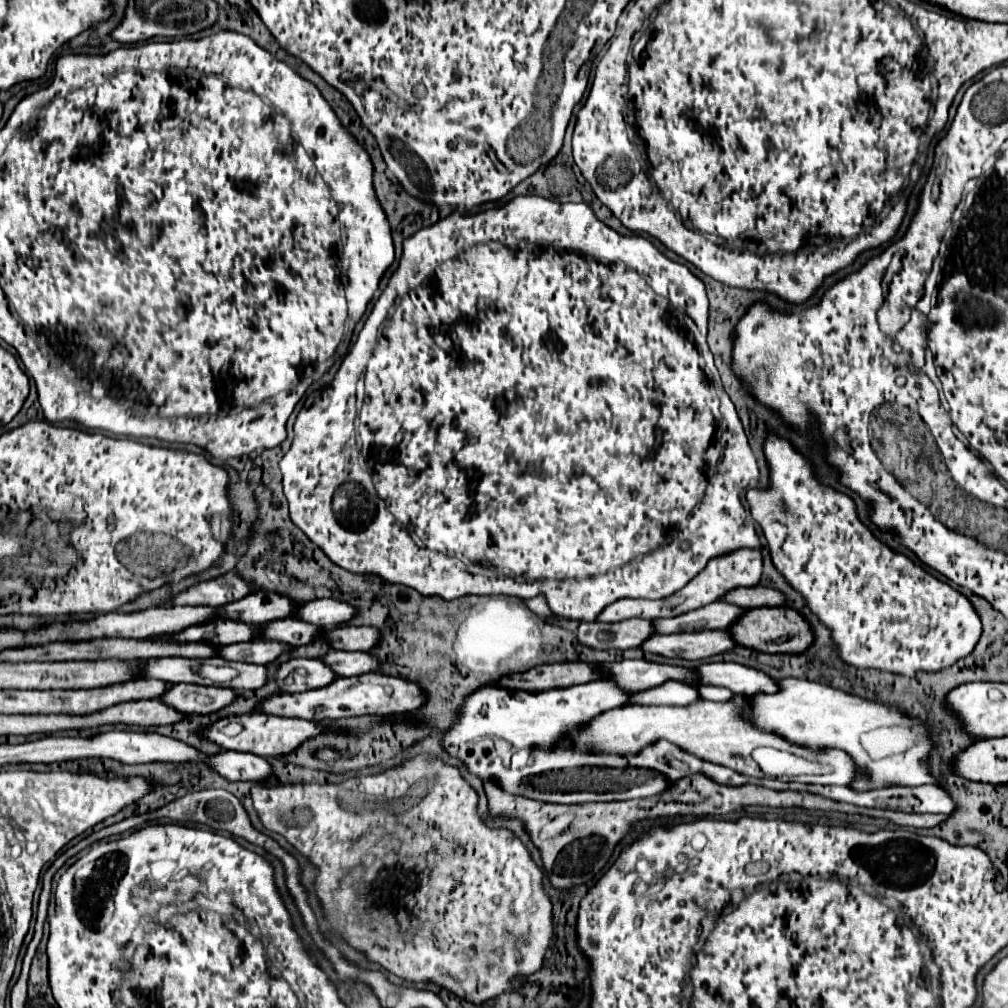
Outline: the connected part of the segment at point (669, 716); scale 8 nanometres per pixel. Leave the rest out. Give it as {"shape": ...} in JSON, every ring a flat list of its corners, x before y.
{"shape":[[734,696,728,702,716,704,708,700,696,700,688,706,630,706,630,708,618,708,614,712,604,712,602,716,594,718,592,724,582,728,582,732,576,732,574,738,584,748,598,748,598,752,614,752,614,754,626,754,626,752,638,752,638,748,644,748,646,744,654,744,654,740,666,738,672,744,678,744,680,748,686,748,688,752,694,752,694,756,702,760,710,760,714,764,722,764,728,768,734,768,736,772,742,772,752,778,764,778,764,772,760,766,752,760,752,750,758,746,772,746,776,750,790,752,794,756,814,760,820,764,828,764,832,768,832,774,816,776,818,784,840,784,850,786,860,778,858,766,854,760,836,748,822,748,814,750,808,746,798,746,788,742,786,738,764,732,758,726,754,726,746,718,746,696]]}

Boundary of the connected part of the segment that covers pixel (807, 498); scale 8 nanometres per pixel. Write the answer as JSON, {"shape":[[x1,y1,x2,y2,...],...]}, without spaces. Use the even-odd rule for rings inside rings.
{"shape":[[768,436,766,444,764,444,764,454,766,454,766,460,770,464,770,488,768,490,750,490,746,494,748,498,748,504,750,504,750,512,752,512,752,518,762,526,764,530,764,536,768,540,768,548,770,548,770,556,772,556,772,562,774,566,786,574,787,582,790,582,798,592,802,592,802,596,808,600,808,606,812,608,812,612,832,630,832,638,834,638,834,644,838,646,838,652,840,652,840,658,852,666,858,666,858,668,878,668,878,670,884,670,884,672,894,672,894,674,914,674,916,670,926,670,926,672,938,672,938,670,944,670,944,668,950,668,956,660,968,656,972,650,974,650,974,644,978,642,978,636,982,634,982,624,972,608,972,604,968,602,966,596,962,596,960,592,956,592,954,588,950,588,948,584,936,580,932,574,928,574,922,566,916,566,912,560,908,560,906,556,902,554,896,554,892,552,886,544,882,544,872,532,868,526,864,526,858,516,856,516,856,508,854,508,854,502,846,496,846,494,840,494,840,492,834,492,832,488,828,486,822,486,814,474,812,474,812,466,808,464,808,460,798,454,788,440,782,440,778,436]]}

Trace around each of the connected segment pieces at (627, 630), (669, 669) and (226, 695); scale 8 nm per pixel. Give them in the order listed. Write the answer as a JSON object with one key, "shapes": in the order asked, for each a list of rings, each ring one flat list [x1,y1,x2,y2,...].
{"shapes":[[[630,618,614,624,580,622,578,626,578,640,598,650,640,648,654,634,656,634,654,622,644,618]],[[622,660,618,664,602,664,602,668,610,668,614,676,610,680,618,680,624,684,624,688,630,688,632,692,648,690,664,682,682,682,688,686,698,686,700,678,698,672,684,666,668,666,648,660]],[[174,684,170,696,162,696,168,704,174,704,178,712,186,714,212,714,236,700,238,692,218,686,200,686,200,684]]]}

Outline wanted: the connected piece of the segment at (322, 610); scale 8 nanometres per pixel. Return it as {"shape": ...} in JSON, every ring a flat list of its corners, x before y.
{"shape":[[332,598,312,600,312,602,304,602,302,608,296,612,296,616,320,628,330,628,352,620,356,616,356,608,352,608,348,602,340,602]]}

